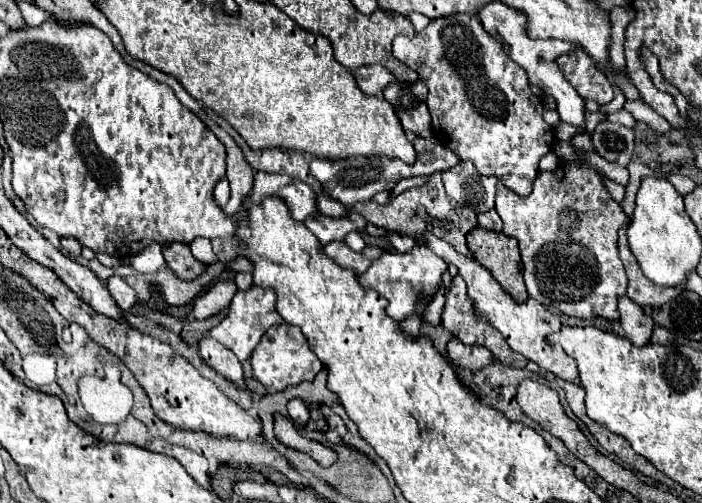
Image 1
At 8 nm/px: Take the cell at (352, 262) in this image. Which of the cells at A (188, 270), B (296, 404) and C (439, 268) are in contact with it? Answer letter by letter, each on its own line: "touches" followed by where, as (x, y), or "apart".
A: apart
B: apart
C: touches (366, 269)

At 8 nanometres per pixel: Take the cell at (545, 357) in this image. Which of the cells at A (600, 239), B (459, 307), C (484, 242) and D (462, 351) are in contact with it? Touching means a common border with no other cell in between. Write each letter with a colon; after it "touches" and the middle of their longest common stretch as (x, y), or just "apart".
A: touches (538, 301)
B: touches (489, 322)
C: touches (497, 281)
D: apart

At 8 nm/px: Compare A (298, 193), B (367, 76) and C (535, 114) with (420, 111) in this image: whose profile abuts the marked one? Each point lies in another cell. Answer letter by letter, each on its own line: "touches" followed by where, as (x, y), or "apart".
A: apart
B: touches (387, 86)
C: touches (427, 95)

